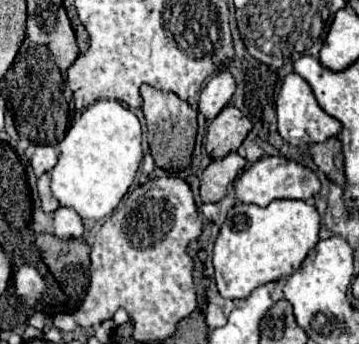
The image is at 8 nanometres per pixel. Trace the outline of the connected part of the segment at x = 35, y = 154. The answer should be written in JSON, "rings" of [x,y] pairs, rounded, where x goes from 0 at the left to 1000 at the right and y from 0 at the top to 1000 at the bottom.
{"rings":[[[81,422],[70,448],[103,515],[114,515],[120,503],[136,503],[159,474],[159,451],[142,422]]]}

